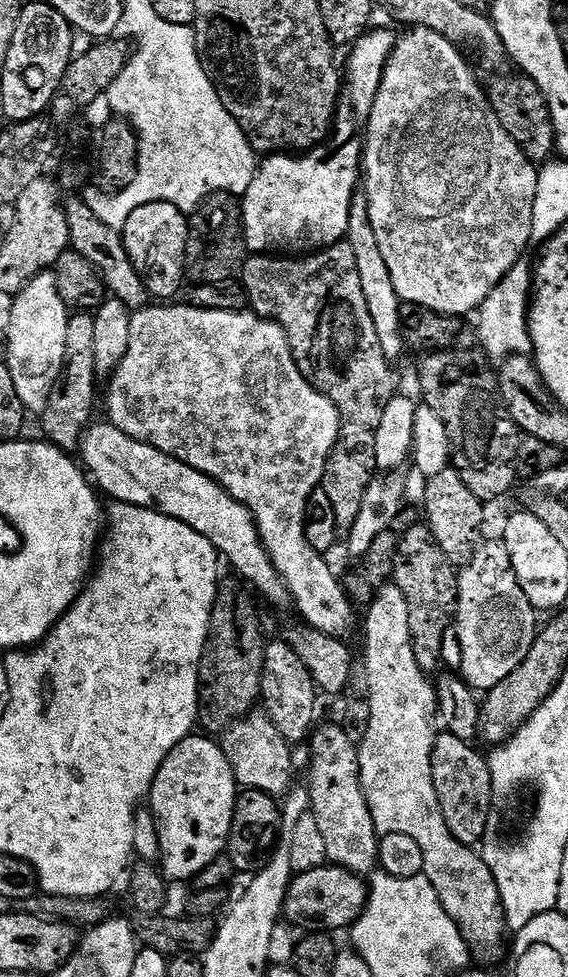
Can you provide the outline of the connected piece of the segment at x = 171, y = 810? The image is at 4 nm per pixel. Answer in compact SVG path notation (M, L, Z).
M193 734L178 742L174 750L162 762L162 766L157 768L156 777L152 780L152 790L150 793L150 811L156 825L158 826L158 838L160 839L159 867L163 875L169 881L188 880L191 881L199 872L206 870L210 862L214 862L218 857L225 855L228 847L228 835L232 829L232 819L236 813L236 798L238 795L238 785L236 775L232 773L230 762L226 758L223 747L216 744L207 735L199 736Z

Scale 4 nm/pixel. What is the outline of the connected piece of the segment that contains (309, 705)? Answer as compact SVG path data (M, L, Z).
M280 640L274 641L273 644L271 641L264 650L264 673L260 683L262 708L264 704L263 711L274 722L274 726L278 726L282 738L290 742L304 739L307 741L313 731L312 723L316 720L318 689L302 658L298 658L290 644Z

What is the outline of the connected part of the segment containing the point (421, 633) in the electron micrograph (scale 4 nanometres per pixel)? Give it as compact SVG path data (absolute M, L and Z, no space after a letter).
M420 522L410 527L399 537L398 550L395 552L395 564L392 582L402 591L409 607L411 642L414 646L415 661L425 675L433 675L440 664L446 634L451 631L456 603L452 600L452 583L458 576L445 557L440 545L434 541L432 530Z

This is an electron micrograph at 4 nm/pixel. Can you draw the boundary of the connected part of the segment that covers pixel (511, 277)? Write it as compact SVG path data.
M521 258L498 282L498 286L484 299L478 309L480 316L480 344L485 356L503 362L508 356L527 356L532 351L532 339L528 333L528 310L530 293L534 288L534 268L527 259Z

